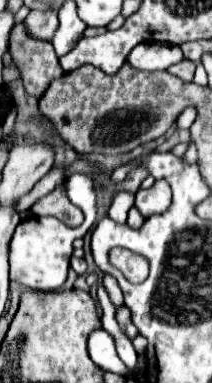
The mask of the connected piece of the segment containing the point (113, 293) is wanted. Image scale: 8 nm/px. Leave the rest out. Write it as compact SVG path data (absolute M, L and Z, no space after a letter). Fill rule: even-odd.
M105 274L105 276L103 276L103 284L105 284L105 288L107 288L107 292L109 292L111 300L113 300L113 304L115 304L115 306L117 306L117 304L123 304L123 294L121 294L121 288L119 288L117 280L115 280L113 276Z

